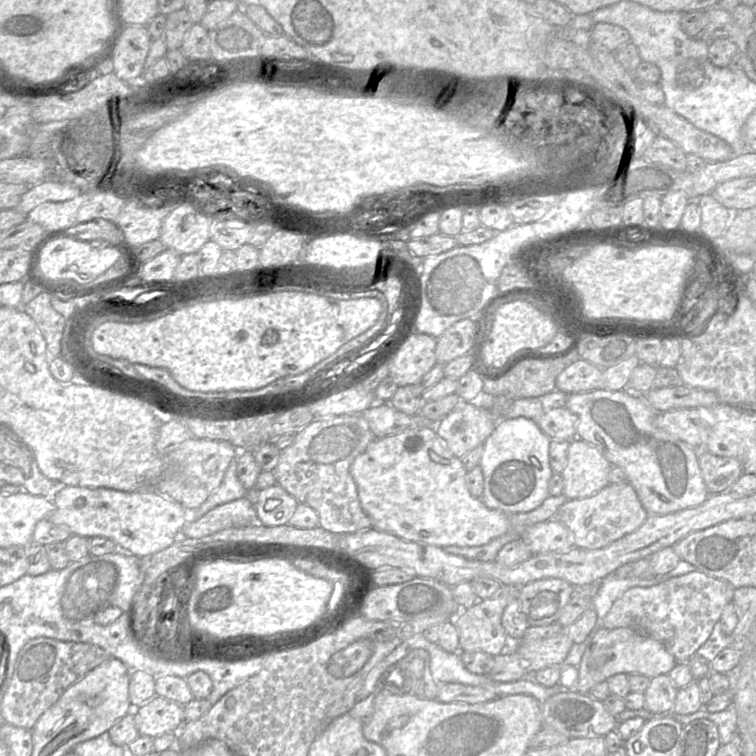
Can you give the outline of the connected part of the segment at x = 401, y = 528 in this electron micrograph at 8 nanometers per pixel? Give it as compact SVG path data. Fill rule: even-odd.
M434 427L408 429L398 434L376 438L350 466L360 504L370 518L373 528L407 541L438 547L482 546L509 530L508 514L488 508L481 499L469 493L466 473L462 461L445 446Z

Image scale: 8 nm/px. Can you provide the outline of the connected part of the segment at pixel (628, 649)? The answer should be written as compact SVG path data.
M601 627L595 632L583 653L578 665L578 680L574 690L588 693L596 684L618 673L627 675L637 673L651 679L661 674L668 674L676 663L675 657L665 646L648 635L628 627L615 629Z

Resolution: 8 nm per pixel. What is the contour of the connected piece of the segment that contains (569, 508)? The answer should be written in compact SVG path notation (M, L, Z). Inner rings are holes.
M628 482L608 484L590 497L568 500L554 515L571 533L574 546L584 549L605 547L636 530L647 518L633 486Z

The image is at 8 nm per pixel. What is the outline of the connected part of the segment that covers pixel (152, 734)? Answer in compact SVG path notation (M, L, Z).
M158 695L133 709L139 734L152 739L168 732L178 732L185 723L184 706Z

